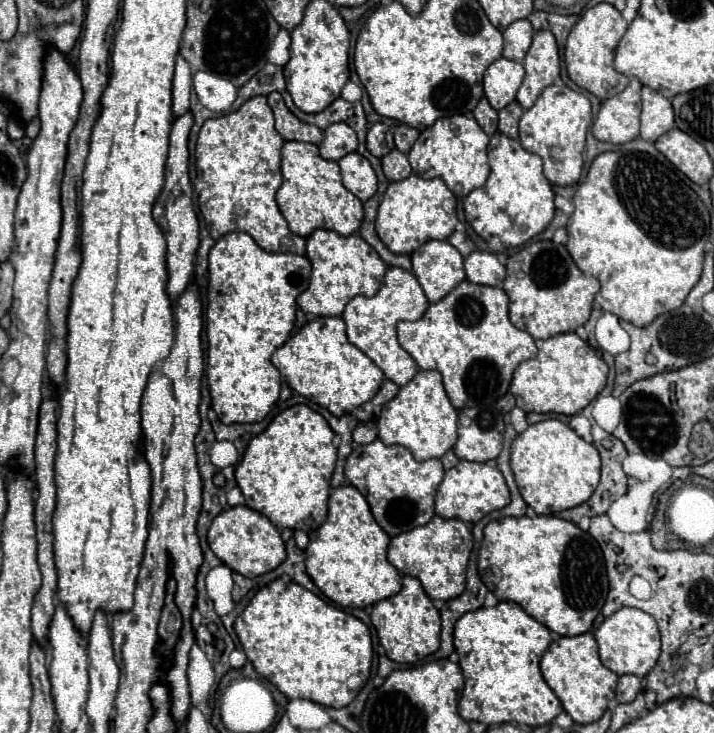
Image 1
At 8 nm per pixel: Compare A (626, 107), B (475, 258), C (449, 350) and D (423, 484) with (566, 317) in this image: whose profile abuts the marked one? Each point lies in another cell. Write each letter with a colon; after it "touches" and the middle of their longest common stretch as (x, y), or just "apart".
A: apart
B: touches (504, 276)
C: touches (509, 317)
D: apart

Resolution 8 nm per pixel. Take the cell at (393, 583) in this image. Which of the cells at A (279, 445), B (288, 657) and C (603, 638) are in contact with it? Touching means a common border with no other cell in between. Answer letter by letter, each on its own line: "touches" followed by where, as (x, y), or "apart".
A: touches (326, 514)
B: touches (333, 603)
C: apart

